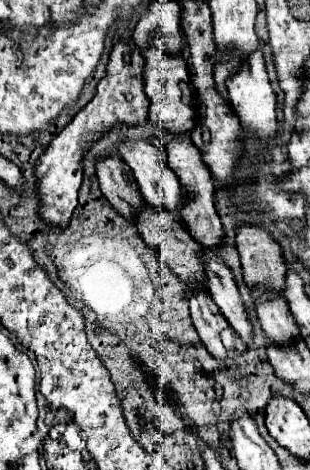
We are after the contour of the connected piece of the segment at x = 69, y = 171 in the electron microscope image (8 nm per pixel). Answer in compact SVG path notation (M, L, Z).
M116 42L114 50L110 54L108 72L98 82L96 96L92 102L80 110L74 120L52 140L52 144L46 148L46 152L36 162L36 176L40 180L40 216L56 226L66 228L70 222L70 216L78 204L78 188L82 184L82 158L86 152L98 142L106 132L110 132L116 124L128 124L128 126L142 126L148 120L150 114L150 100L144 92L144 58L142 52L130 42Z

